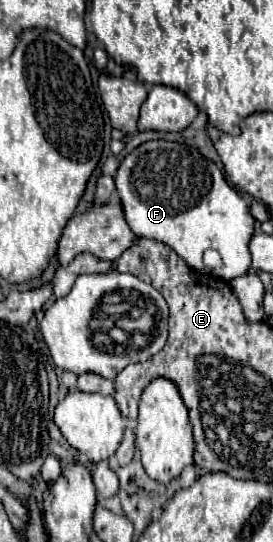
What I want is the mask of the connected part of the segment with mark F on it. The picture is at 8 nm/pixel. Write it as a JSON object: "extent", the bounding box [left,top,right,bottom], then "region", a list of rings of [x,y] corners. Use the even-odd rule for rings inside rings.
{"extent":[114,141,254,281],"region":[[[170,141],[142,143],[120,163],[114,181],[126,221],[138,237],[166,243],[192,269],[224,281],[232,281],[250,271],[248,243],[254,235],[250,207],[238,191],[226,183],[216,163],[204,159],[194,147]],[[208,249],[220,253],[222,267],[212,269],[204,265],[204,253]]]}

